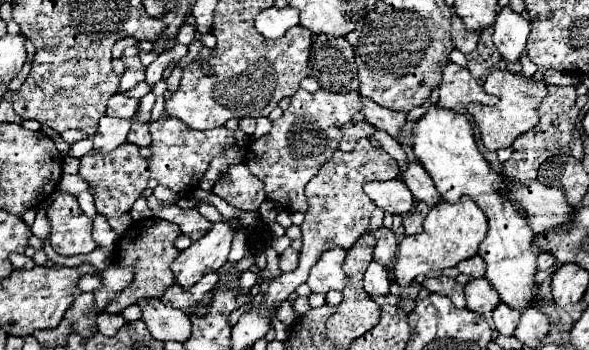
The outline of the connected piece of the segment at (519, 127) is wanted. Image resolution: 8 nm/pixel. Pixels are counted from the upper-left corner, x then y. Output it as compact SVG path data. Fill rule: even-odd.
M495 69L493 73L487 75L483 87L487 93L499 97L499 103L495 107L483 107L483 105L471 103L471 105L467 105L467 111L473 117L475 125L479 127L481 141L487 149L497 151L501 147L511 147L519 135L527 133L529 129L533 129L539 123L537 107L547 95L547 87L543 81L535 81L535 79L527 79L523 75L515 75L511 71Z

